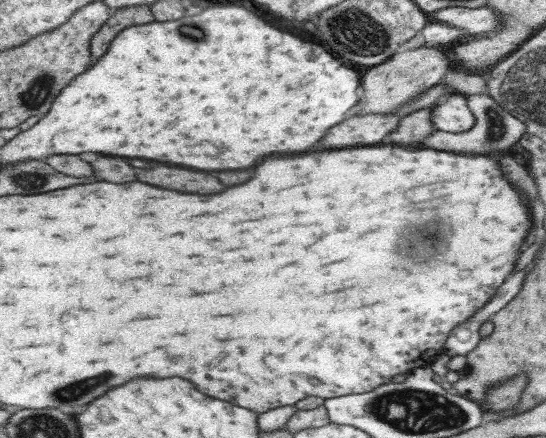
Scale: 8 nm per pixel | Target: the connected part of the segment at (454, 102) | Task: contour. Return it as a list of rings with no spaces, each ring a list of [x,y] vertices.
[[[457,92],[437,104],[432,112],[432,121],[439,131],[463,133],[475,126],[475,116],[467,106],[467,98]]]

